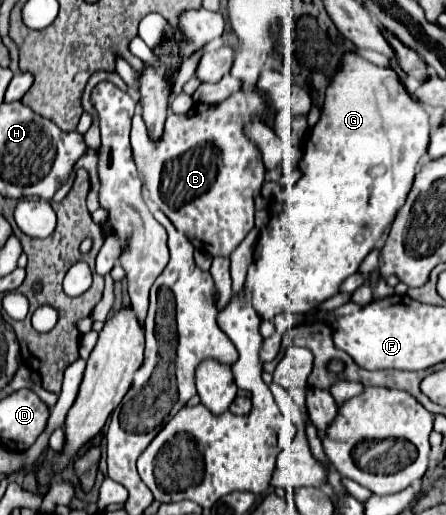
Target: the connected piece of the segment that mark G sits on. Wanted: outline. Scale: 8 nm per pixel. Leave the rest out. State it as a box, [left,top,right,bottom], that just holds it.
[245,52,429,320]

